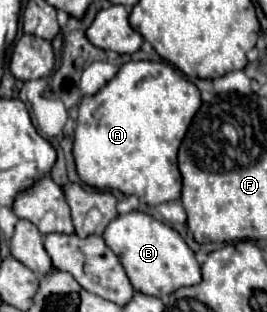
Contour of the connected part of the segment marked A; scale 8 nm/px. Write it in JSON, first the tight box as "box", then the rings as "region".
{"box":[73,62,201,206],"region":[[[127,62],[95,96],[79,104],[73,156],[79,178],[99,190],[135,194],[143,204],[159,206],[181,198],[177,150],[201,106],[201,94],[167,62]]]}

